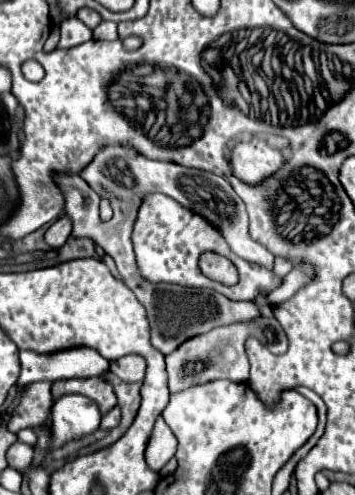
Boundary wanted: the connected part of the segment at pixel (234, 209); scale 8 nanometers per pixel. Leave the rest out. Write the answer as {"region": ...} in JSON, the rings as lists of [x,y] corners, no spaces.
{"region":[[[107,146],[83,170],[81,178],[101,198],[107,198],[111,202],[113,220],[105,224],[105,236],[99,236],[99,246],[103,250],[111,250],[111,258],[115,260],[119,274],[123,276],[125,284],[137,296],[141,296],[141,290],[143,290],[143,276],[139,274],[139,268],[137,268],[131,234],[133,234],[133,226],[135,226],[137,212],[139,212],[143,198],[153,192],[171,196],[185,208],[193,210],[195,214],[203,216],[207,222],[211,222],[223,234],[225,242],[239,258],[243,258],[247,262],[255,262],[267,270],[273,270],[273,260],[275,260],[273,254],[249,236],[249,214],[247,214],[245,202],[237,196],[237,192],[231,188],[231,184],[221,176],[215,176],[205,170],[185,168],[185,166],[179,166],[173,162],[149,160],[129,146]]]}

